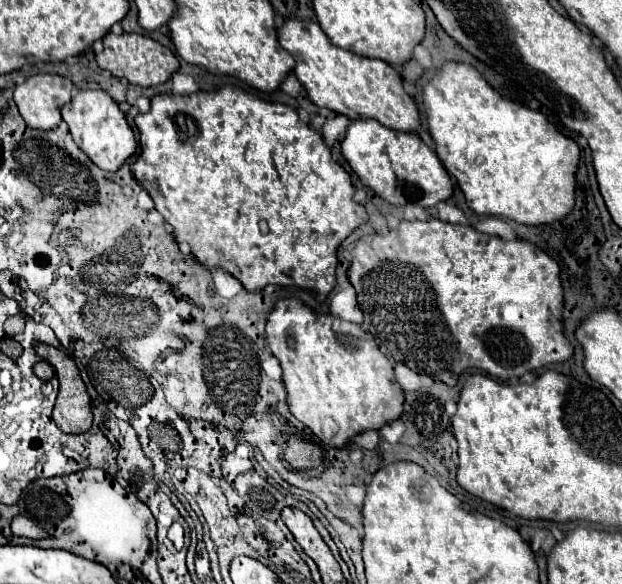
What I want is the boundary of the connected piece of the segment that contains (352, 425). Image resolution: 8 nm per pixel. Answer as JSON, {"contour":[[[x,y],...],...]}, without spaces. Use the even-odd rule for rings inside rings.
{"contour":[[[282,299],[276,303],[272,313],[268,315],[266,323],[266,341],[274,357],[282,365],[282,381],[288,391],[288,407],[292,415],[304,423],[312,433],[332,445],[334,449],[342,449],[350,443],[354,435],[360,435],[366,429],[378,431],[380,427],[396,421],[404,413],[404,391],[394,379],[392,365],[386,355],[380,353],[370,333],[366,333],[360,325],[354,325],[350,321],[342,321],[334,315],[318,315],[310,311],[302,301],[298,299]],[[322,417],[330,417],[338,429],[332,433],[332,437],[324,435],[322,429]]]}

